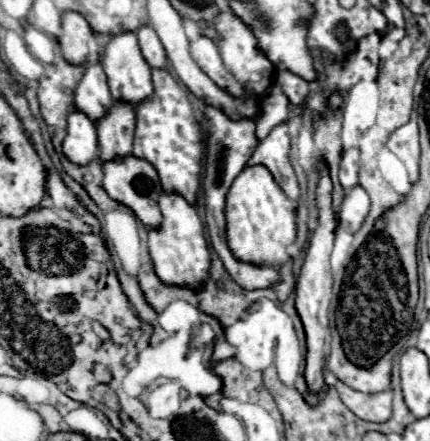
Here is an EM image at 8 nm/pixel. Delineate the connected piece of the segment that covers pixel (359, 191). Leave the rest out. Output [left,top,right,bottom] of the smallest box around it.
[339,185,369,233]

